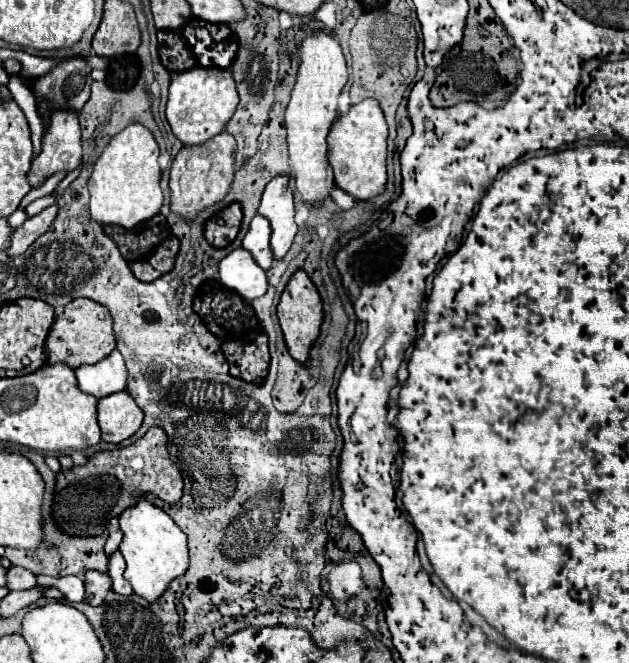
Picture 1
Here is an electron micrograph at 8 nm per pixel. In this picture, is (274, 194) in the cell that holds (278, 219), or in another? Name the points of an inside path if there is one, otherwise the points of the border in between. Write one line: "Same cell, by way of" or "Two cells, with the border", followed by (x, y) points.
Same cell, by way of (279, 207)

